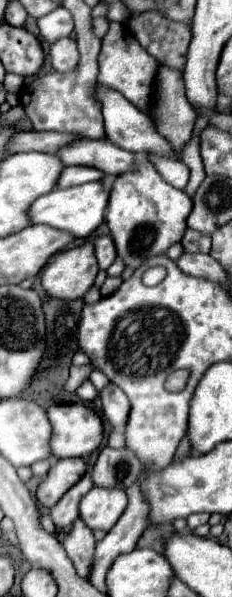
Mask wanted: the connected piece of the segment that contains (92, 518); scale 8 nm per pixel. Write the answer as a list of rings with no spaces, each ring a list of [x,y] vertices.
[[[94,486],[80,500],[80,516],[92,530],[110,530],[122,516],[128,504],[128,496],[122,488],[98,488]]]

